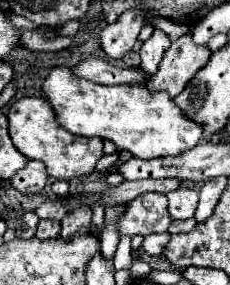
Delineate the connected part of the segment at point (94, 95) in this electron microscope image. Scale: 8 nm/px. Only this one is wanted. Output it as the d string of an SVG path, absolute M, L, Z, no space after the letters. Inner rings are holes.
M54 67L44 79L42 91L52 103L60 125L82 137L102 137L138 159L156 159L184 153L202 141L202 125L184 117L168 93L152 93L146 85L104 87L80 79L68 67Z

